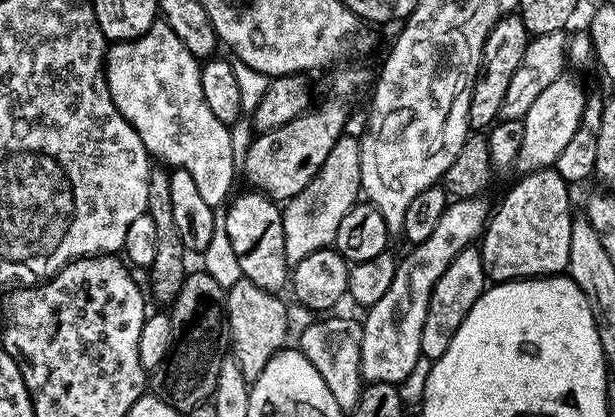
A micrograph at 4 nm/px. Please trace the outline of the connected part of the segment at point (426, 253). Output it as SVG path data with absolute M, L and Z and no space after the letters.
M484 198L453 199L430 238L407 249L408 257L399 261L396 280L390 290L386 290L386 294L367 309L365 316L368 317L363 317L364 329L360 339L360 369L367 383L403 385L403 380L415 370L416 363L421 363L422 326L426 326L430 294L452 259L462 249L473 247L481 239L490 215L490 204L488 208L486 201Z

